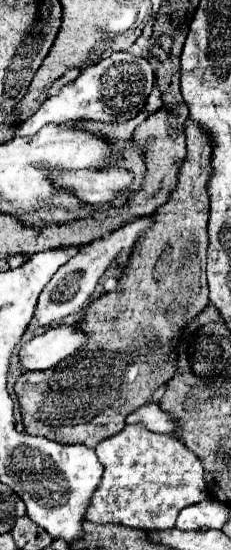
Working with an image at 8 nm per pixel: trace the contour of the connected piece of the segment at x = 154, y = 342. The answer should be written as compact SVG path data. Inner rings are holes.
M186 121L186 145L188 157L178 173L178 187L170 199L156 209L154 225L140 235L132 249L132 257L118 281L118 289L104 293L84 309L82 327L88 333L86 347L74 353L62 365L46 371L26 371L16 381L16 395L20 401L24 427L30 435L42 435L64 445L96 447L100 441L120 433L124 429L126 415L134 409L148 405L152 393L176 373L176 345L182 329L198 317L208 305L206 285L206 249L208 249L208 193L206 183L210 177L210 153L212 145L208 137L196 127L194 121Z

